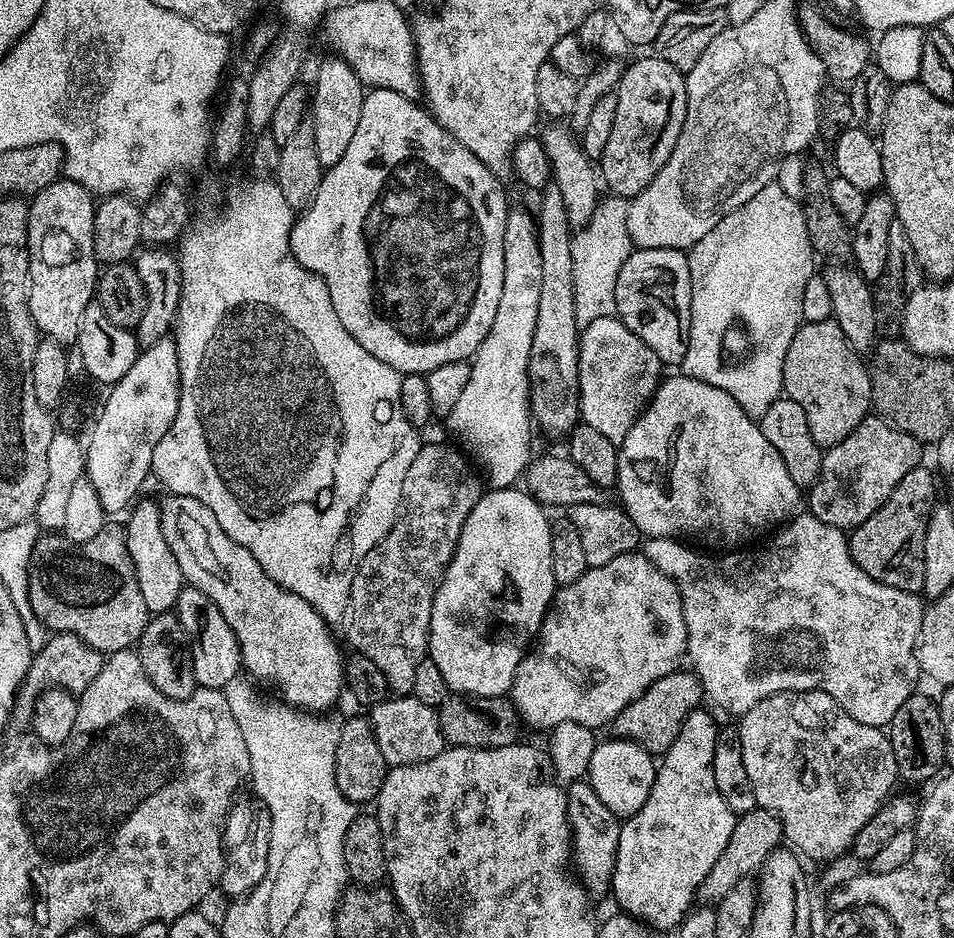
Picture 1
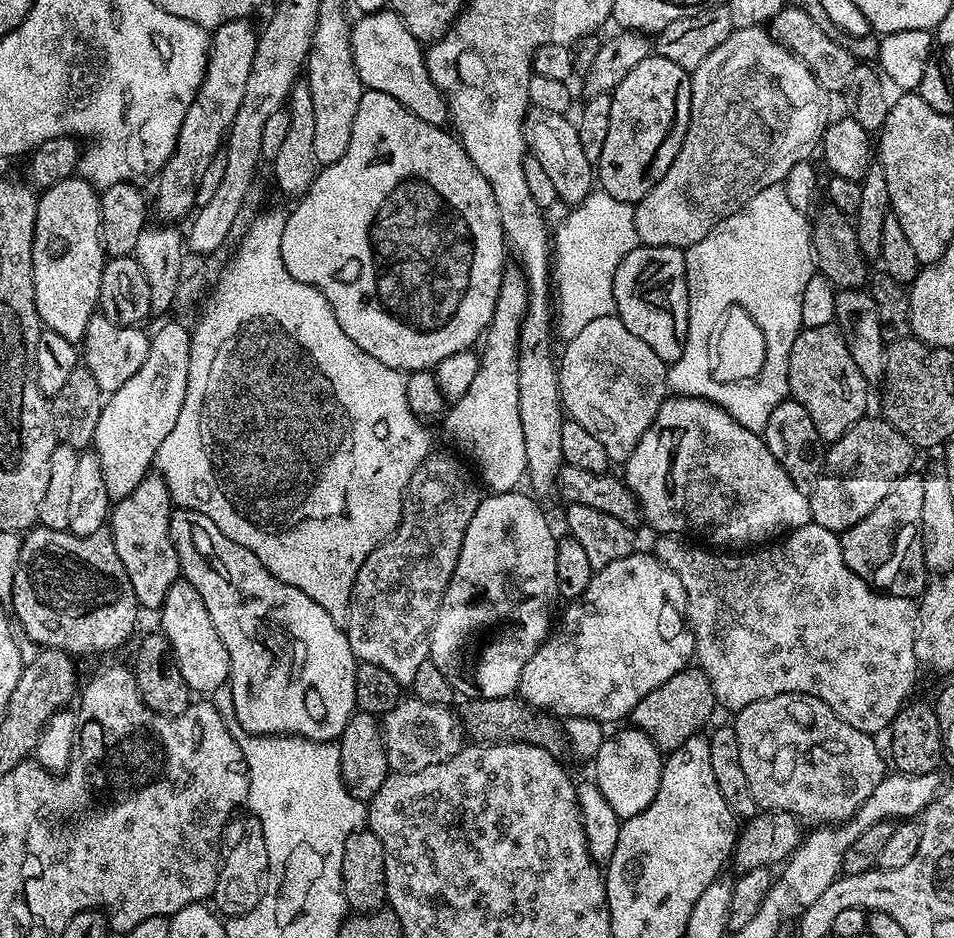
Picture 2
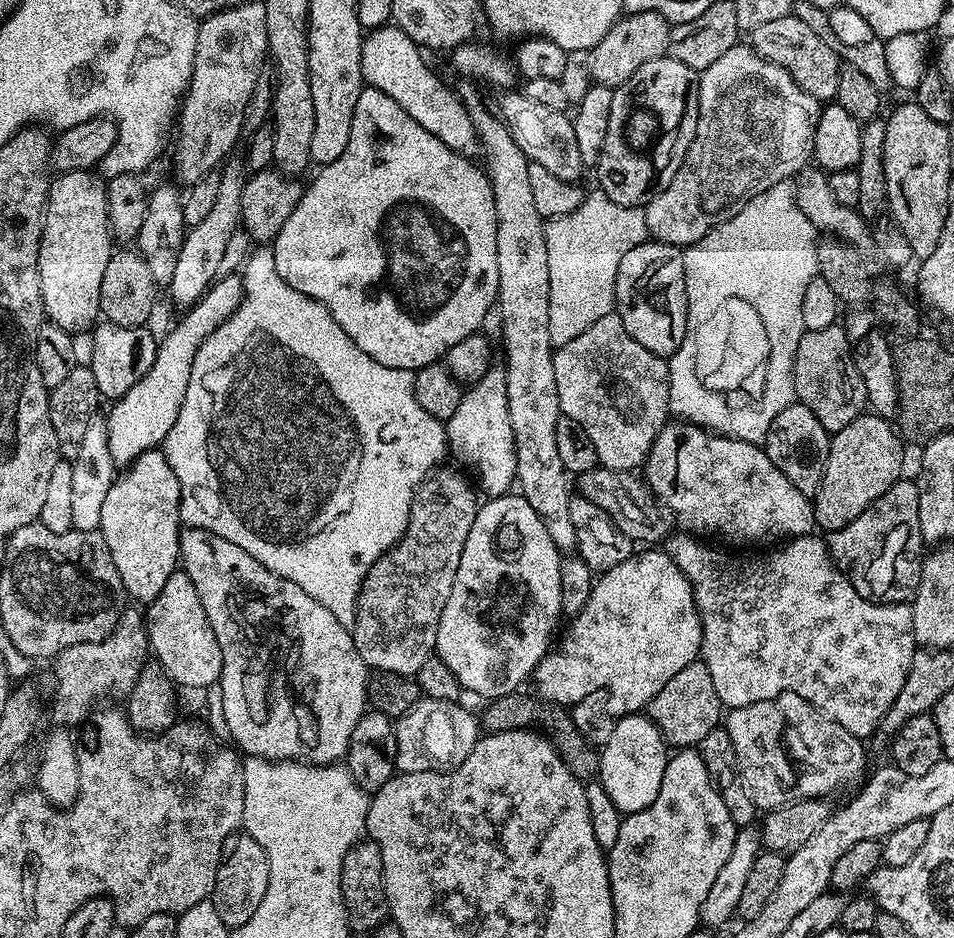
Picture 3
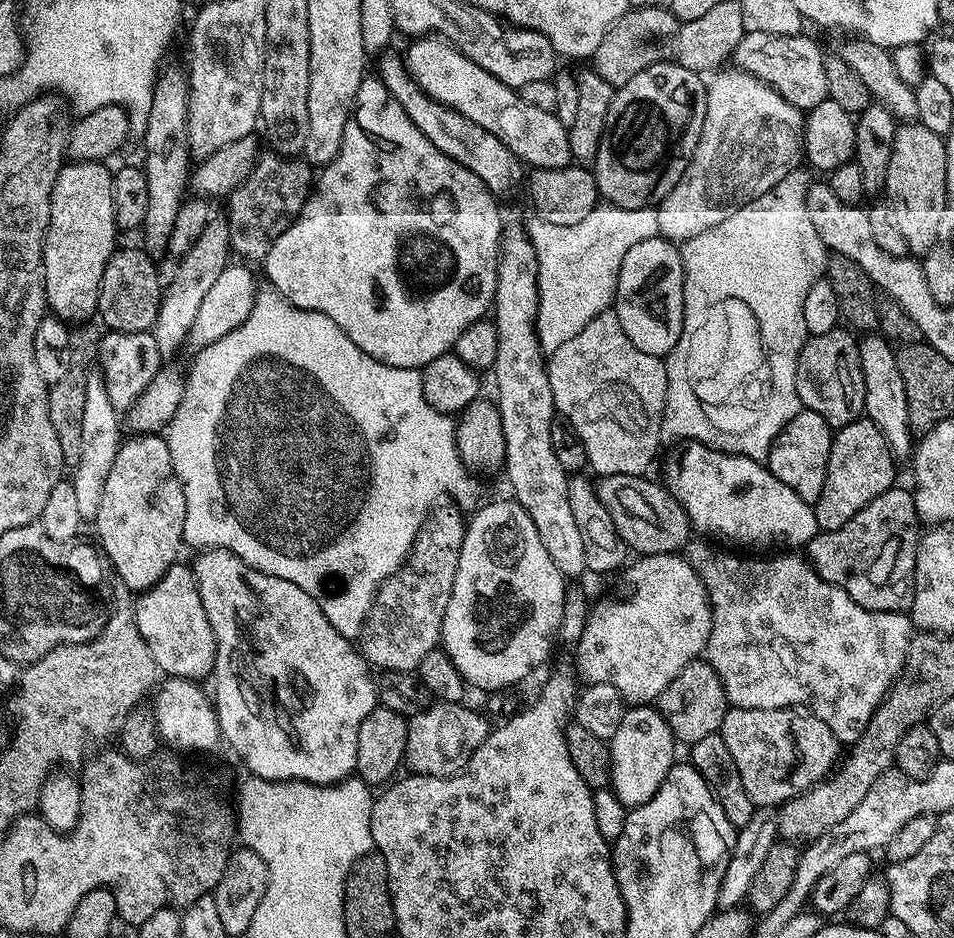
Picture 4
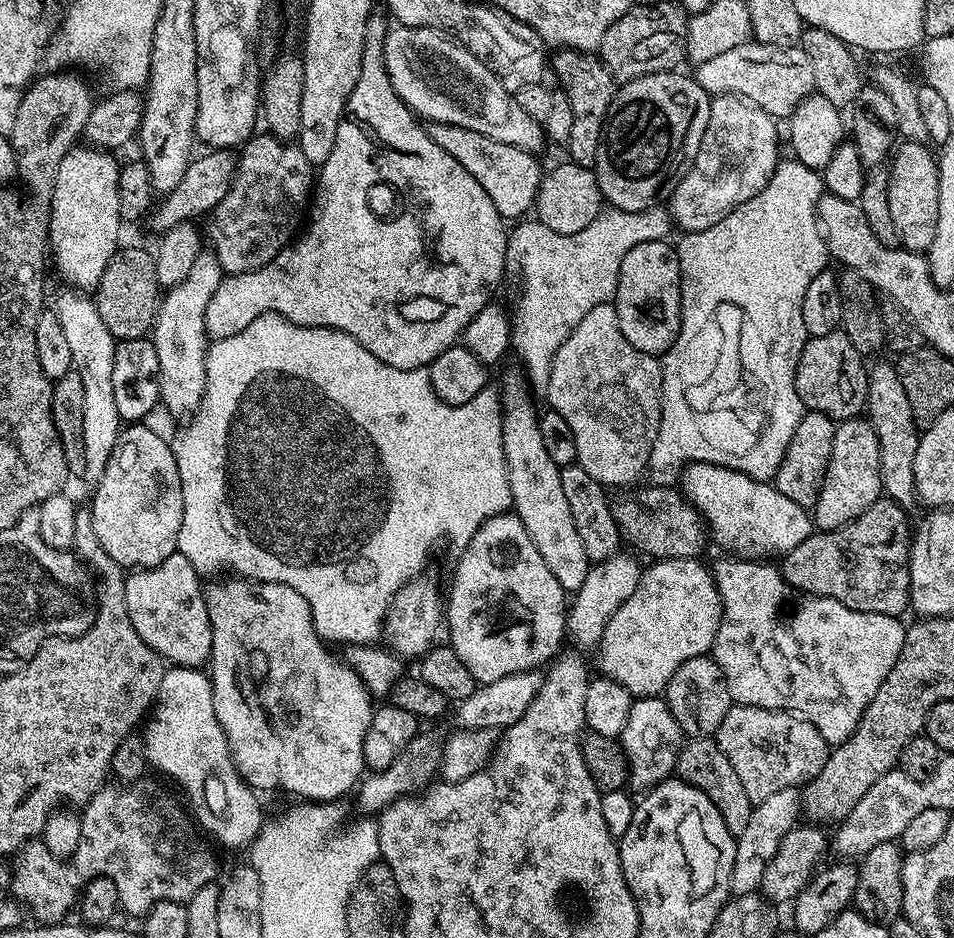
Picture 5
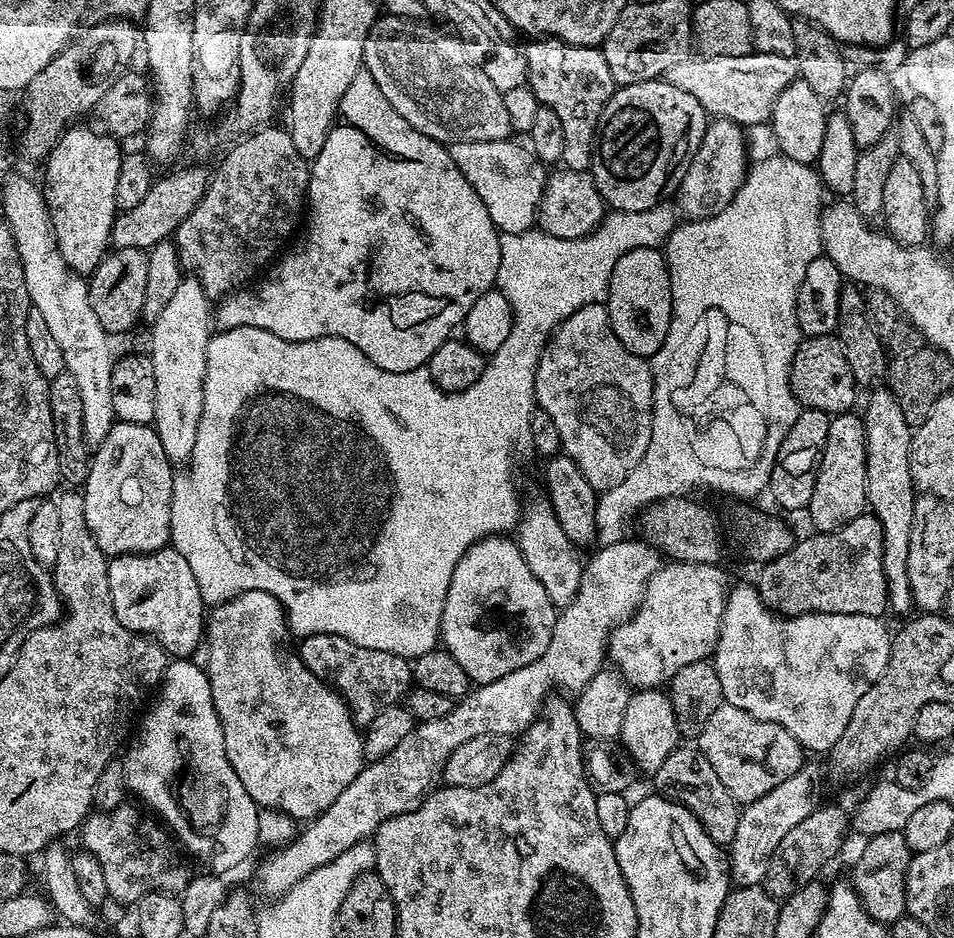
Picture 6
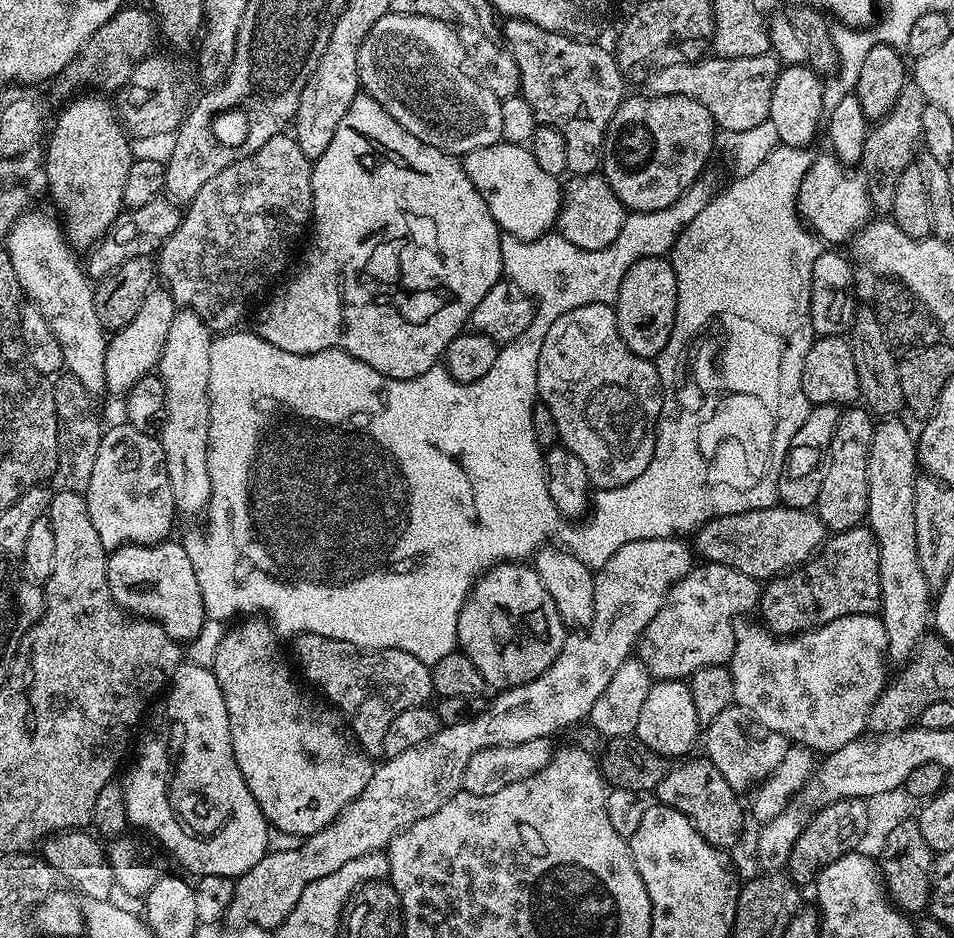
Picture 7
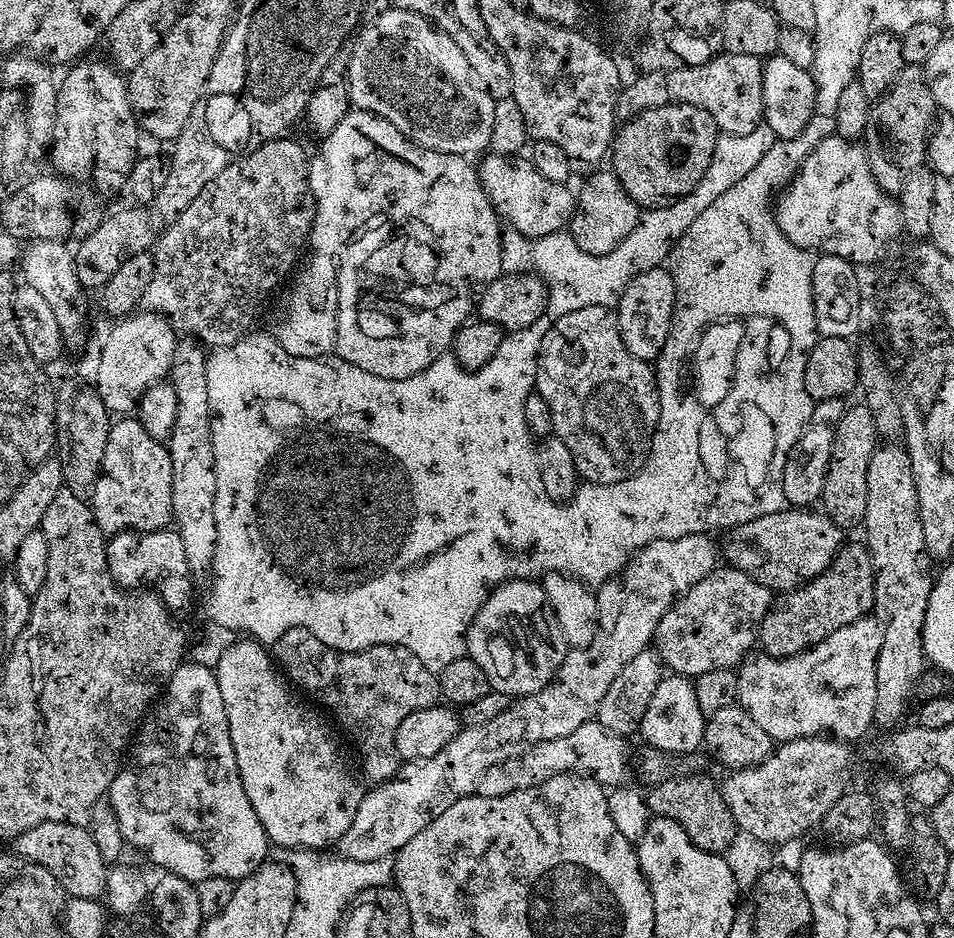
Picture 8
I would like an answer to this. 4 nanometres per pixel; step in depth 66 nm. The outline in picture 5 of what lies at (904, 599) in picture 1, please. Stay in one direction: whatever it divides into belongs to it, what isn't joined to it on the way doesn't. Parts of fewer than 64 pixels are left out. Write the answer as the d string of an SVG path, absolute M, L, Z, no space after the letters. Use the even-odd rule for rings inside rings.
M743 558L724 559L728 560L720 560L716 565L713 563L710 568L716 583L716 589L720 595L720 605L722 606L718 634L712 643L710 655L713 660L718 662L722 674L726 678L726 686L730 690L733 701L737 704L745 704L746 706L772 708L775 712L790 712L797 716L802 716L815 726L818 734L822 736L828 745L835 746L846 742L846 738L850 738L850 734L858 726L858 722L862 718L870 698L874 698L874 694L878 694L878 686L882 686L882 682L886 678L886 674L890 674L894 662L898 662L898 654L904 645L905 625L903 623L900 625L901 621L895 616L850 610L846 606L842 606L842 602L838 602L829 596L810 596L804 594L799 597L800 604L784 605L784 599L790 595L790 589L784 581L781 569L777 565L776 568L772 565L775 563L745 560Z

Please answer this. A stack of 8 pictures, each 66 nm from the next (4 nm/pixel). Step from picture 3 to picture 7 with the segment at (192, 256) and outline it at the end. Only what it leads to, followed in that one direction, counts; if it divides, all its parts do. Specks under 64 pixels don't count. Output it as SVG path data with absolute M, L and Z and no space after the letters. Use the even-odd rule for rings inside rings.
M177 311L162 348L158 375L164 384L164 414L158 439L174 490L176 511L181 517L196 516L210 502L210 470L208 469L208 431L210 430L210 346L213 333L197 312Z

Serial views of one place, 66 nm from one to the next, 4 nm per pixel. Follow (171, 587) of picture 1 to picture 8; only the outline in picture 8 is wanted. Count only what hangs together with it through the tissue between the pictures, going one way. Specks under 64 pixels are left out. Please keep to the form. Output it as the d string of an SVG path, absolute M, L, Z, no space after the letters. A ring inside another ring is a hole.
M117 419L106 438L100 477L90 493L92 513L105 537L117 536L119 532L153 532L169 527L173 523L173 486L174 470L170 466L167 447L150 438L139 420Z

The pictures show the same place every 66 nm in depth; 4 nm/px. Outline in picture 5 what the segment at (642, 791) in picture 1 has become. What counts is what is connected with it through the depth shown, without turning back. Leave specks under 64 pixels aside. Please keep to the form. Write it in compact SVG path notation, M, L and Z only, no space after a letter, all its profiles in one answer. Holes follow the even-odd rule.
M660 696L633 699L630 718L626 718L626 726L620 731L618 739L628 760L631 787L648 790L675 773L676 759L682 747L682 733L674 714L670 714L668 704Z

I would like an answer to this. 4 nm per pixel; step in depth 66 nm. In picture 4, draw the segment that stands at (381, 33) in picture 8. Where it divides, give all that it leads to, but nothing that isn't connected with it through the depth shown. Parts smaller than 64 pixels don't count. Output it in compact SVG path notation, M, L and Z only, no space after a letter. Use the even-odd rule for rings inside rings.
M429 34L411 41L408 53L403 53L403 64L409 74L428 96L439 104L458 110L475 125L496 134L521 163L546 169L567 168L571 165L567 125L554 112L528 104L519 91L506 86L489 71L482 69L452 47L447 40Z

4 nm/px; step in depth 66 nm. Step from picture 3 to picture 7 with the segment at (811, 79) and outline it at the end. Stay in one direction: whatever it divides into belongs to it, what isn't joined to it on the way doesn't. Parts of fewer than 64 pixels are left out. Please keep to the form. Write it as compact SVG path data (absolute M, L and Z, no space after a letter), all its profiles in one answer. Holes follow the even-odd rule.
M755 56L754 58L734 58L733 60L721 60L719 58L701 58L691 64L679 64L678 66L666 66L666 70L658 70L646 81L647 91L653 96L685 96L694 98L710 110L713 120L725 133L751 130L764 120L768 119L770 110L770 94L774 90L774 82L780 76L781 63L775 56Z

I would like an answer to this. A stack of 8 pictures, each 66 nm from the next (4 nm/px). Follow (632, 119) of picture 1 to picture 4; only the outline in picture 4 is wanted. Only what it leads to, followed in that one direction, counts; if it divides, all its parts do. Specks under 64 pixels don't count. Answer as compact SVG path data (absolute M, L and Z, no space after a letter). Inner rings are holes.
M675 62L646 66L646 70L634 74L630 82L619 85L613 91L594 165L597 193L607 203L638 210L659 205L666 194L670 194L672 187L682 178L688 160L694 154L694 146L698 146L704 121L705 91L706 84L701 73L686 70L686 66Z

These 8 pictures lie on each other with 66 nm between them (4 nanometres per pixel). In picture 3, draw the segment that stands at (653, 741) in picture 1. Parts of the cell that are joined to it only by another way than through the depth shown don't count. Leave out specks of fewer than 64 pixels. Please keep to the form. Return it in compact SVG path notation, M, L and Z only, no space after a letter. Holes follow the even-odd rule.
M697 658L686 666L686 670L678 670L658 694L648 703L646 715L658 726L664 735L665 744L673 749L696 748L714 730L722 720L722 705L718 698L718 690L714 690L714 681L710 679L710 670L706 670L703 659Z

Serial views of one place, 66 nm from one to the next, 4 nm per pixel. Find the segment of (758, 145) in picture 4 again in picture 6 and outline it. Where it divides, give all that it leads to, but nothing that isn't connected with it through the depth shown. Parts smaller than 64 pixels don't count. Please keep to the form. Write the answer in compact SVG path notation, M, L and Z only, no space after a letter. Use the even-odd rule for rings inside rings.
M713 119L702 138L698 154L690 162L690 170L686 170L686 178L682 178L680 183L679 211L683 215L685 212L688 220L705 220L726 210L726 206L730 206L730 202L744 185L749 169L750 151L745 129L733 120Z

